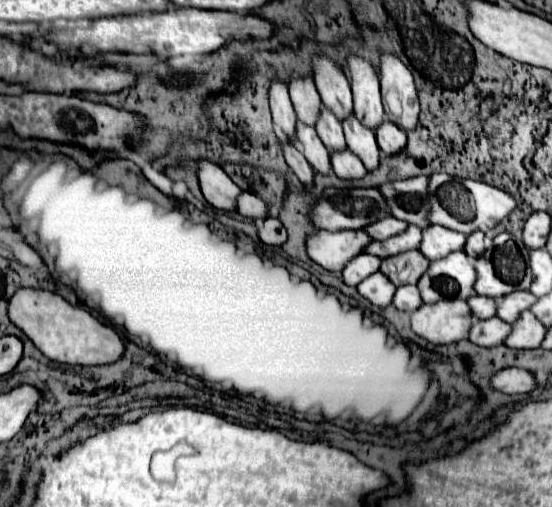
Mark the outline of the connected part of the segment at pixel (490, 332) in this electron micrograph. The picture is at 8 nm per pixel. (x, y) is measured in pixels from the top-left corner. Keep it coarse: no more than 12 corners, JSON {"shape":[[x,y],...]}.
{"shape":[[498,316],[474,322],[470,342],[484,348],[504,344],[512,324]]}

